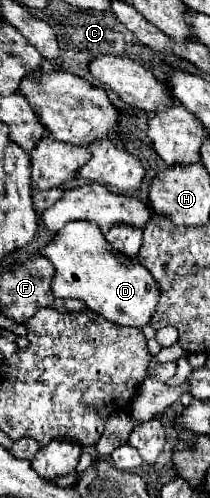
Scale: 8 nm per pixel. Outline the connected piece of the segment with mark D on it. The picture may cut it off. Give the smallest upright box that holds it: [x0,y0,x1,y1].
[42,221,160,327]

